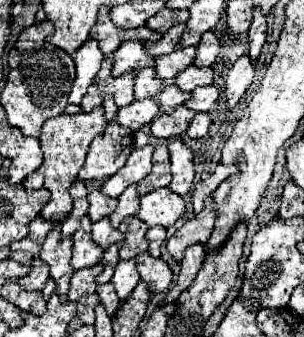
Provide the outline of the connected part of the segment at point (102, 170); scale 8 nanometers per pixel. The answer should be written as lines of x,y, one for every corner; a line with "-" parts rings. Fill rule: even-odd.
105,96
103,102
105,118
107,118
107,128
103,134
95,136
91,142
87,160
79,172
81,180
107,180
111,178
119,168
125,166
131,150
135,136
131,130
125,130
121,124
117,124
117,104
113,96

